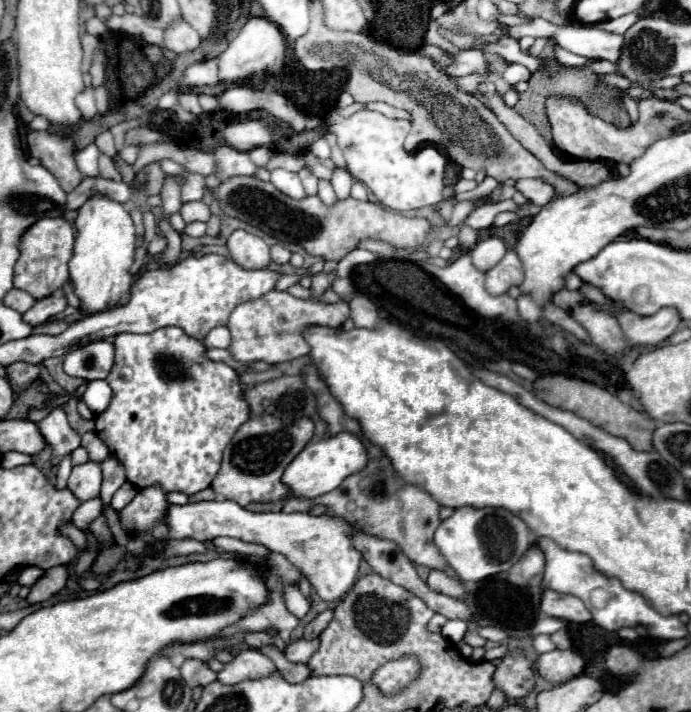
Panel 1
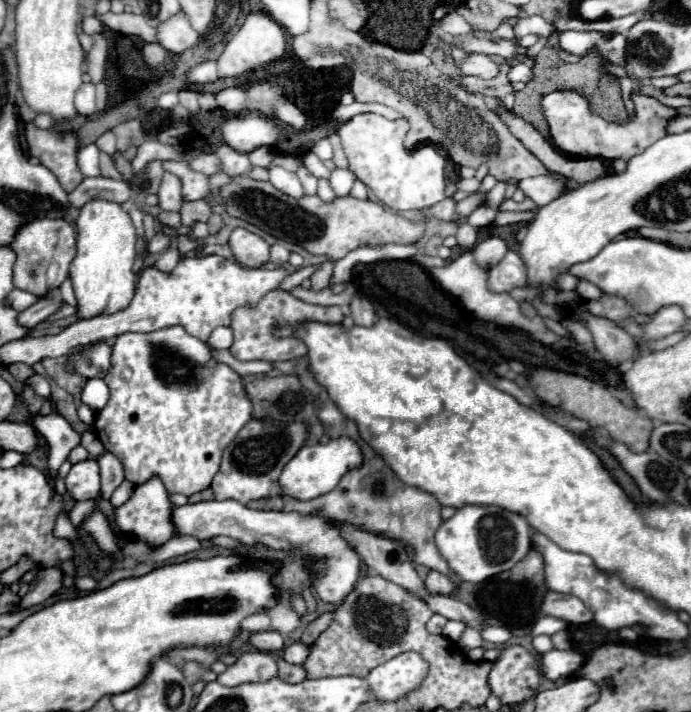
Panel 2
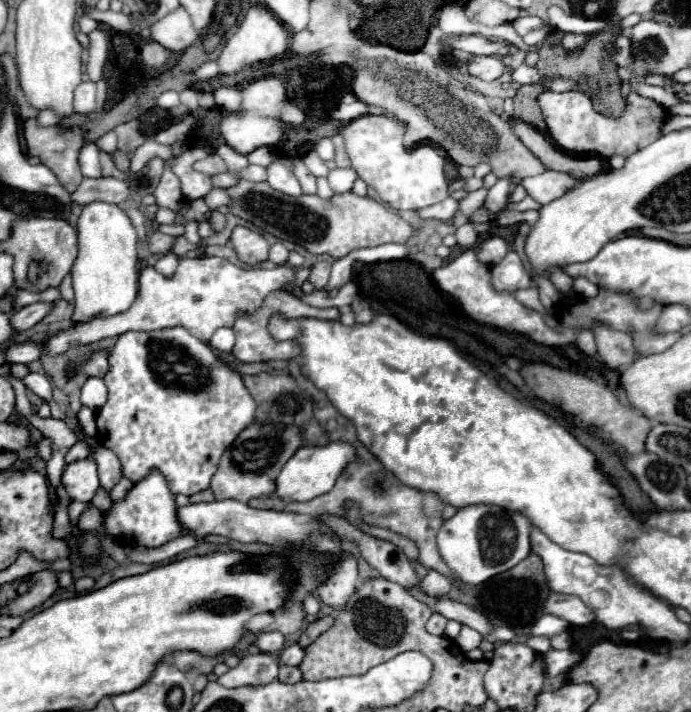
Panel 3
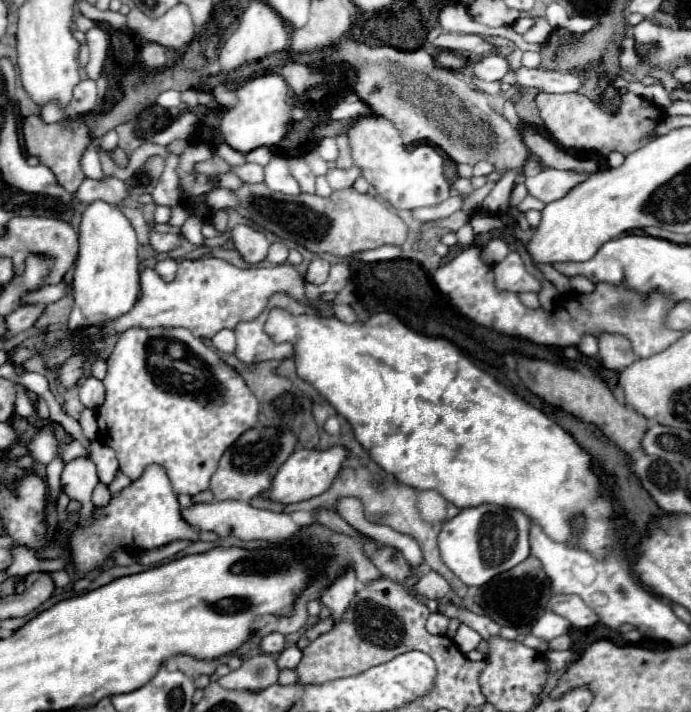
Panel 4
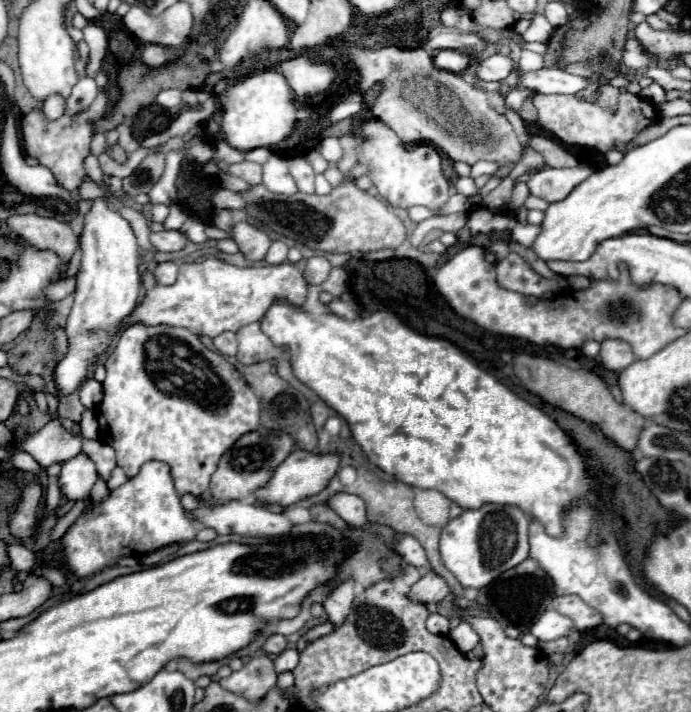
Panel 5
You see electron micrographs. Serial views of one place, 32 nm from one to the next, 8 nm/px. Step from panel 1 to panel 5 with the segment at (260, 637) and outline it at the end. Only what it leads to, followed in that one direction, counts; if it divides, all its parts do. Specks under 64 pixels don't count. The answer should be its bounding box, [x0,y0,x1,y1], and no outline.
[264,634,286,654]

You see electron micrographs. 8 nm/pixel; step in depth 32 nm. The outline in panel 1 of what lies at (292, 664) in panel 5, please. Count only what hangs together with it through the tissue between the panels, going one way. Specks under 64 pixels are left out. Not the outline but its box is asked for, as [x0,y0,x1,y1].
[286,638,320,664]

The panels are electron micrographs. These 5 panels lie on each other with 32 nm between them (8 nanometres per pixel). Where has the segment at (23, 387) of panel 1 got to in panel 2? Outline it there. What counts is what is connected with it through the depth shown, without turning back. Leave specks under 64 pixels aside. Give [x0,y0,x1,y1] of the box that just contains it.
[8,364,36,384]

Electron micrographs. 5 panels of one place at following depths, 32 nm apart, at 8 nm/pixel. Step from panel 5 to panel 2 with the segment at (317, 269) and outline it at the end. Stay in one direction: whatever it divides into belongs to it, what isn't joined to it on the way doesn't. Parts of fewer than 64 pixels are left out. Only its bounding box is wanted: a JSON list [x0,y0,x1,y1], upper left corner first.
[312,260,334,292]

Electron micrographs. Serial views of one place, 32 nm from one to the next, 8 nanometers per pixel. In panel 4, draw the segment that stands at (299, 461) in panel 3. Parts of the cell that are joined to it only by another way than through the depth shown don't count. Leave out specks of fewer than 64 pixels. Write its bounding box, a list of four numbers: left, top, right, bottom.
[266,446,348,504]

